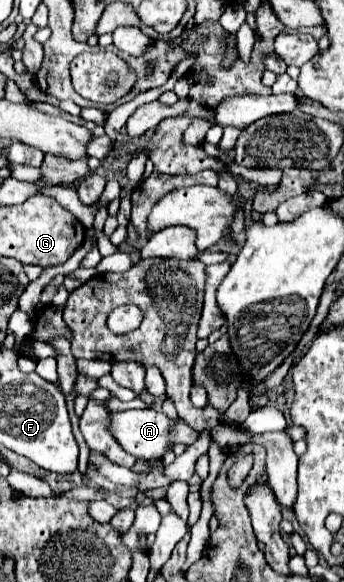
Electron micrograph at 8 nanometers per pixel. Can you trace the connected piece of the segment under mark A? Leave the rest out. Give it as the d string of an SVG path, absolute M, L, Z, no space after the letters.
M142 409L142 411L116 411L110 413L110 435L120 443L120 447L124 451L128 451L134 457L142 457L142 459L162 459L166 445L176 445L176 443L186 443L192 445L198 437L198 433L186 425L182 419L170 421L166 417L166 413L156 411L156 409Z

